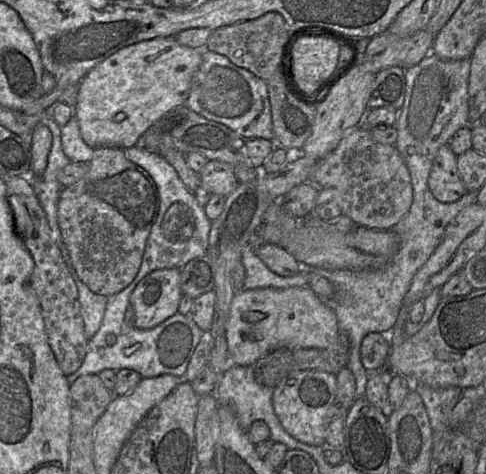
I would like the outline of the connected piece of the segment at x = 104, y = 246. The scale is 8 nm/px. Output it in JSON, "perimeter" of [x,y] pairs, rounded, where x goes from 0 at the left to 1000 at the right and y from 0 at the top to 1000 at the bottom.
{"perimeter":[[[243,310],[193,314],[177,367],[156,386],[126,399],[117,426],[126,502],[163,589],[191,618],[224,627],[278,589],[327,445],[329,414],[319,382],[298,357],[261,335],[255,316]]]}

